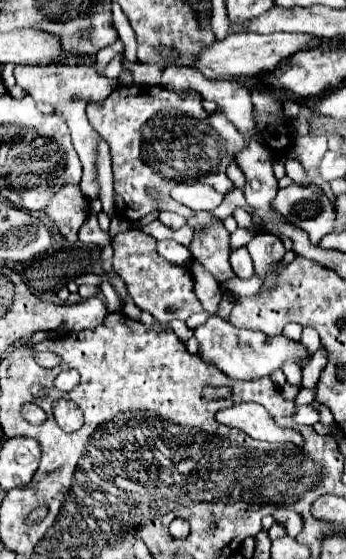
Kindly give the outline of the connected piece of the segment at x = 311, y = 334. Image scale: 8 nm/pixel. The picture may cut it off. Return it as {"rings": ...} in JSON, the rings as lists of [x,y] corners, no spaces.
{"rings":[[[303,329],[303,335],[301,335],[301,343],[305,347],[309,347],[309,357],[319,349],[319,335],[313,331],[313,329]]]}

